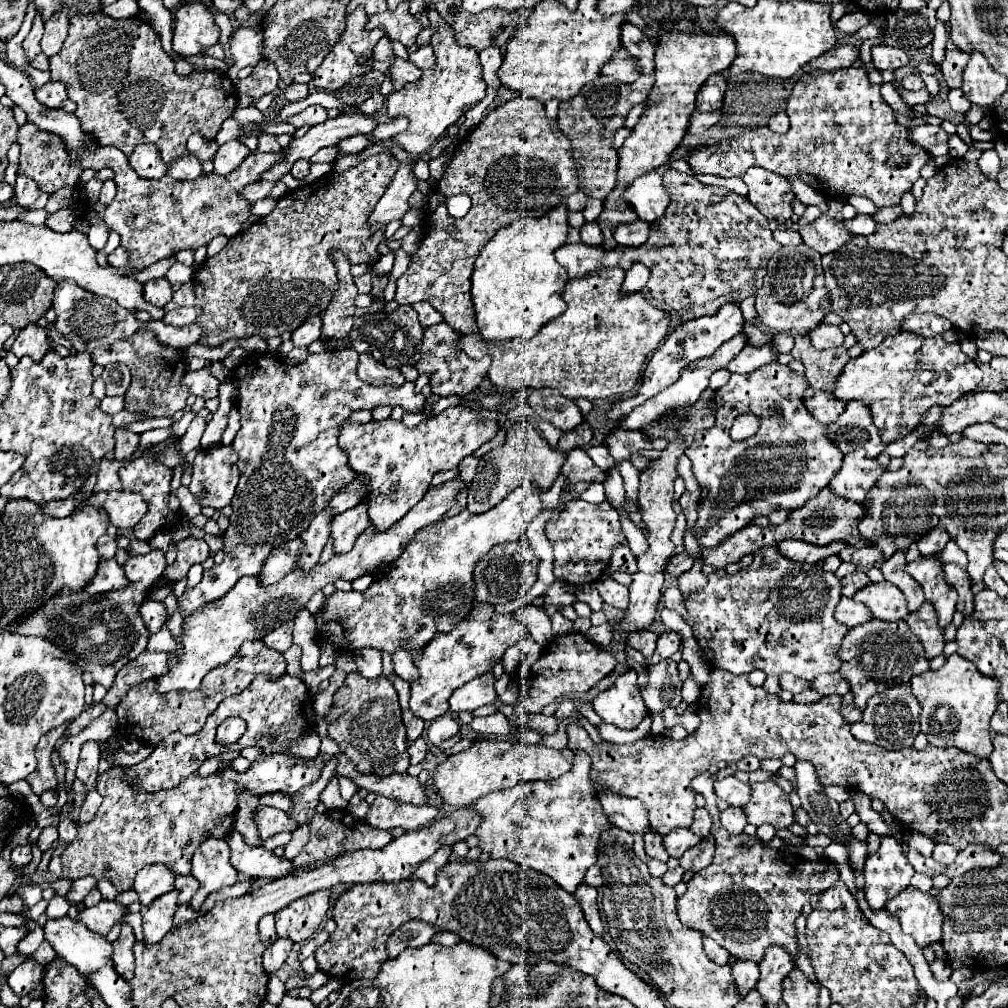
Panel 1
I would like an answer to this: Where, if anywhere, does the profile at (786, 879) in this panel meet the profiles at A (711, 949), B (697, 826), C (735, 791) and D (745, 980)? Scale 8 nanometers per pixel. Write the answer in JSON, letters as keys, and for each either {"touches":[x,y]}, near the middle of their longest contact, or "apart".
{"A":{"touches":[718,945]},"B":{"touches":[710,818]},"C":{"touches":[713,789]},"D":{"touches":[746,959]}}

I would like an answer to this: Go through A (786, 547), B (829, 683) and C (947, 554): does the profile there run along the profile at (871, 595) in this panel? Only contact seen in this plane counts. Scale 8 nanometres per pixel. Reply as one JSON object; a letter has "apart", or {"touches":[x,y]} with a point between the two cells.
{"A":"apart","B":"apart","C":"apart"}

